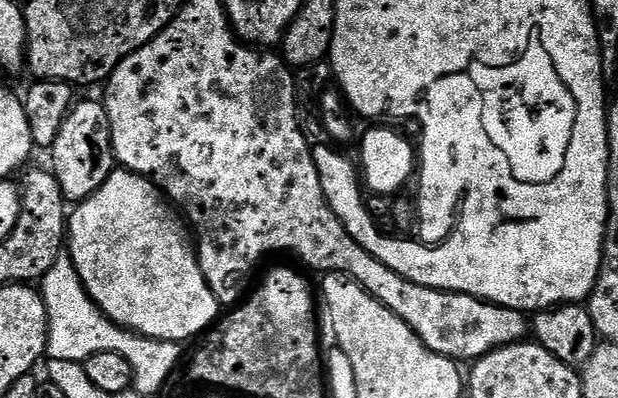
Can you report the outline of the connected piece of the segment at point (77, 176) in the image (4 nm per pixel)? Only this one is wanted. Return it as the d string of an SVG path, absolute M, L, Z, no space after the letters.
M79 99L64 118L60 134L56 134L56 142L48 149L48 156L49 167L67 201L81 202L96 194L116 167L105 103L101 99Z

